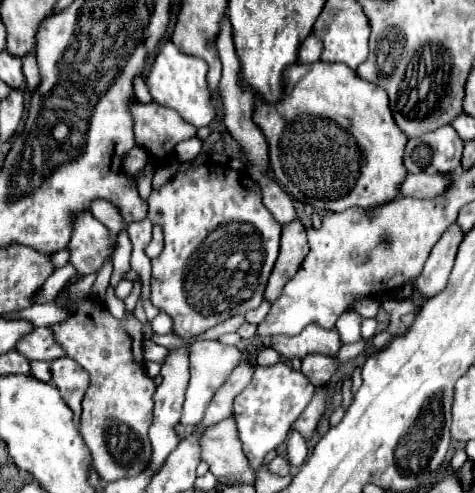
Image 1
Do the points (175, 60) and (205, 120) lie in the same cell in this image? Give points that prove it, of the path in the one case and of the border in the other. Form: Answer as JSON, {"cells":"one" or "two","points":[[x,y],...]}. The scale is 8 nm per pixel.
{"cells":"one","points":[[194,110]]}

